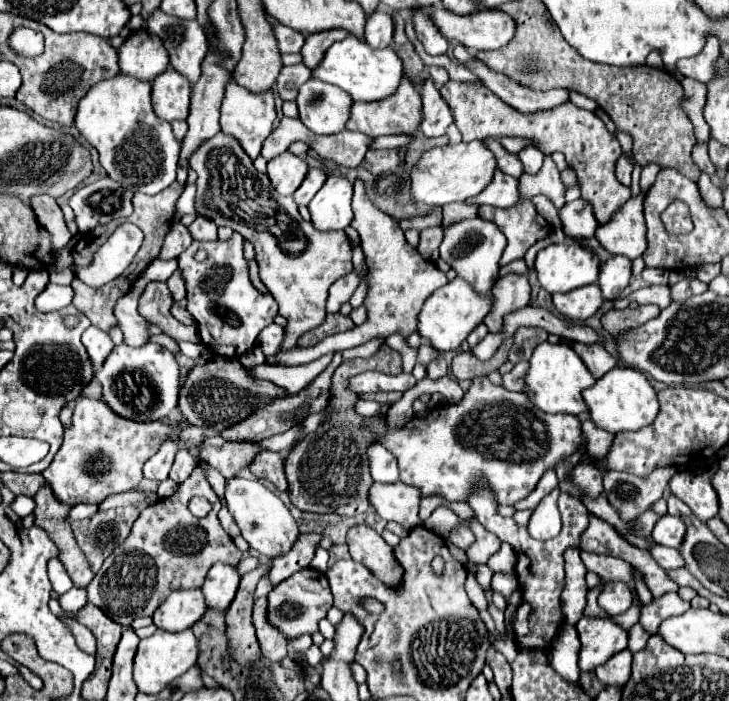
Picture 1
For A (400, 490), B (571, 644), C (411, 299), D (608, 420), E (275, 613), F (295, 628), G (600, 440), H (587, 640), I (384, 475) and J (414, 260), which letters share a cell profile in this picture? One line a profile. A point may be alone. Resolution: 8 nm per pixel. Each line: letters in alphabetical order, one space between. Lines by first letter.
A
B
C J
D
E F
G
H
I

